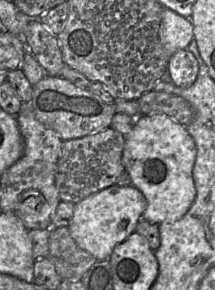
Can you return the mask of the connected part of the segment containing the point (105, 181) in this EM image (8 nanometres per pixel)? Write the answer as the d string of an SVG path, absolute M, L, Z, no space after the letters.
M111 126L75 139L63 141L56 186L62 201L79 203L87 196L115 185L125 170L122 162L125 136Z

